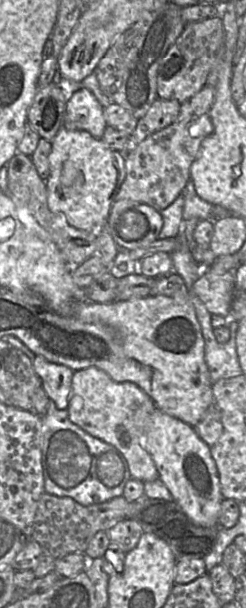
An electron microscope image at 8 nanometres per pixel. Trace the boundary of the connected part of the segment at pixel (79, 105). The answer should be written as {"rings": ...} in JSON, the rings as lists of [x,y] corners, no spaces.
{"rings":[[[80,88],[67,101],[63,127],[87,131],[94,138],[101,139],[107,127],[103,110],[89,89]]]}

